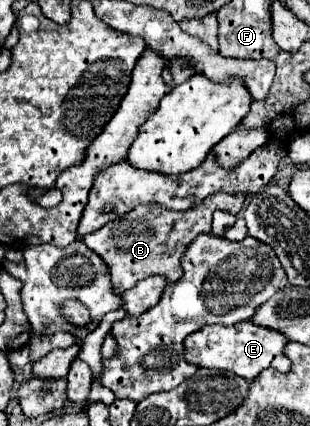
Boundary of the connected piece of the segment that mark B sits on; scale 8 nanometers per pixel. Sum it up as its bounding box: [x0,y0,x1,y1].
[82,193,246,293]

